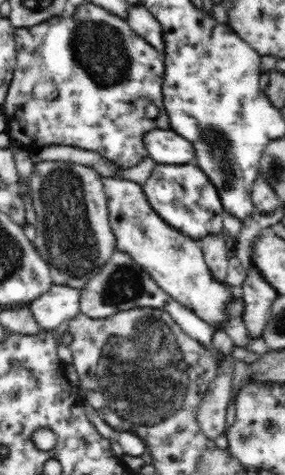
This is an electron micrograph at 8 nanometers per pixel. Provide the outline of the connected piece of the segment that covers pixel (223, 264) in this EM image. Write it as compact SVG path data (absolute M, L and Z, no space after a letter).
M222 232L219 234L209 234L200 241L202 253L212 277L217 282L226 282L227 270L229 266L229 256L227 256L227 240Z

